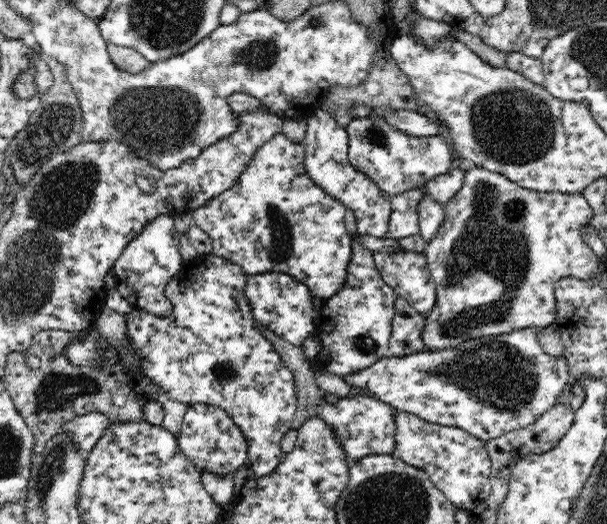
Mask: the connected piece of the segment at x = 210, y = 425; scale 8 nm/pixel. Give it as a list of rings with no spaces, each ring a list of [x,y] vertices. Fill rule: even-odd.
[[[189,403],[178,438],[182,453],[197,469],[219,476],[233,475],[248,462],[247,439],[227,411],[218,406]]]

